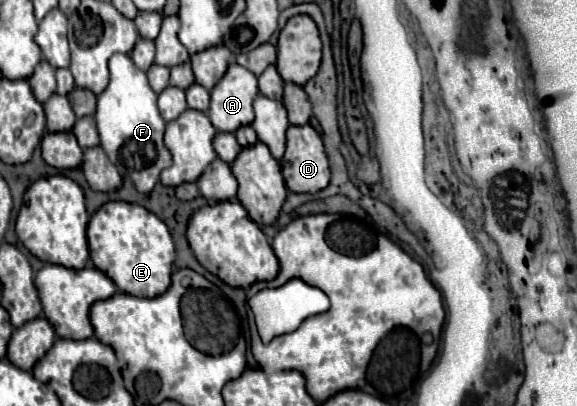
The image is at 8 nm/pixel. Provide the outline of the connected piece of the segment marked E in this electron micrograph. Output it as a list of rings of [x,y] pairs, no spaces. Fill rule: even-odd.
[[[129,202],[103,204],[89,220],[87,242],[95,268],[105,272],[121,292],[139,298],[153,298],[169,288],[175,244],[165,222],[143,206]]]

